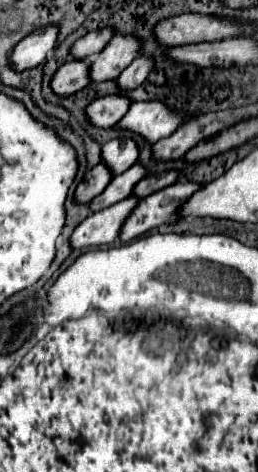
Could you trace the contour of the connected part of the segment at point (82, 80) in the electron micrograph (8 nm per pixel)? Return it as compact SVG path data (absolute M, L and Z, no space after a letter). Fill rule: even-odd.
M67 61L55 71L49 87L57 97L69 97L89 83L87 73L89 65L85 61Z

